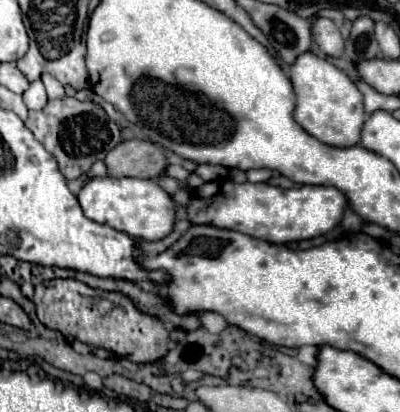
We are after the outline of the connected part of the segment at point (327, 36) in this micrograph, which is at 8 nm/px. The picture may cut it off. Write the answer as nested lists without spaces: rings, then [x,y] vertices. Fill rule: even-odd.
[[[314,18],[312,22],[312,38],[318,48],[328,56],[342,56],[344,54],[344,38],[338,26],[330,18]]]

